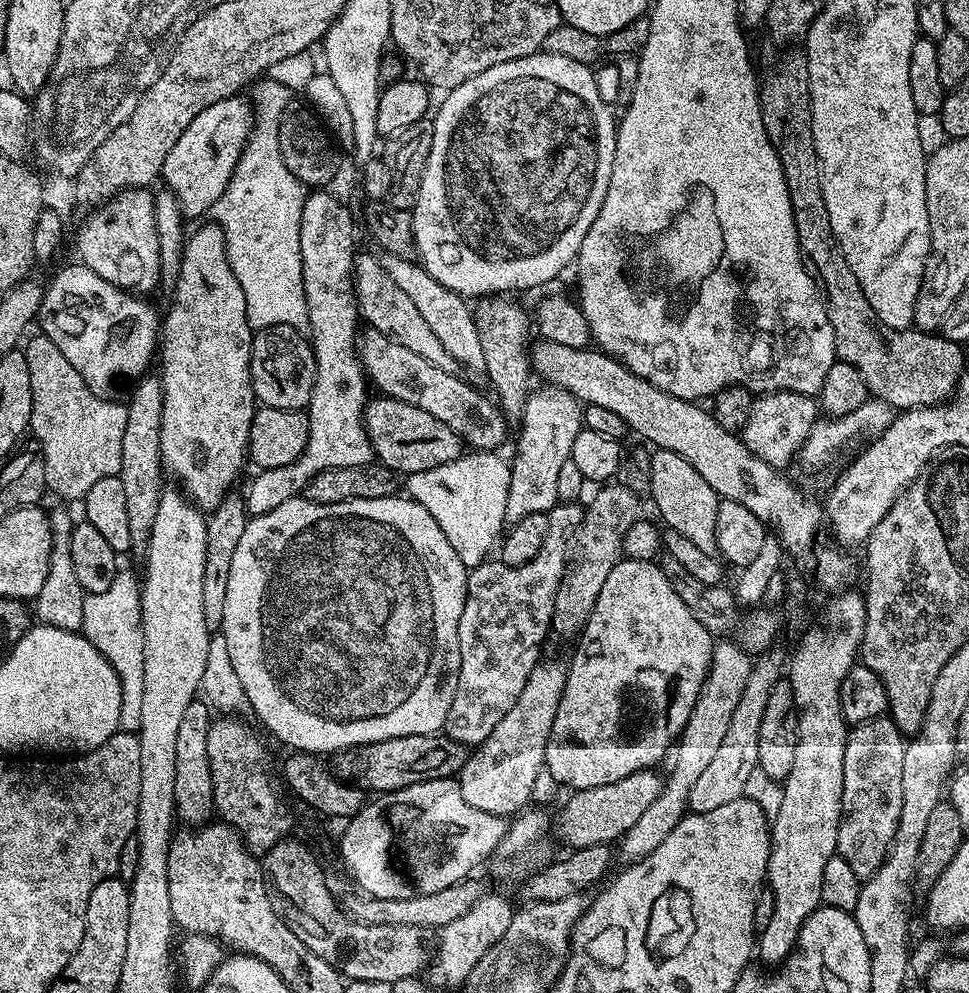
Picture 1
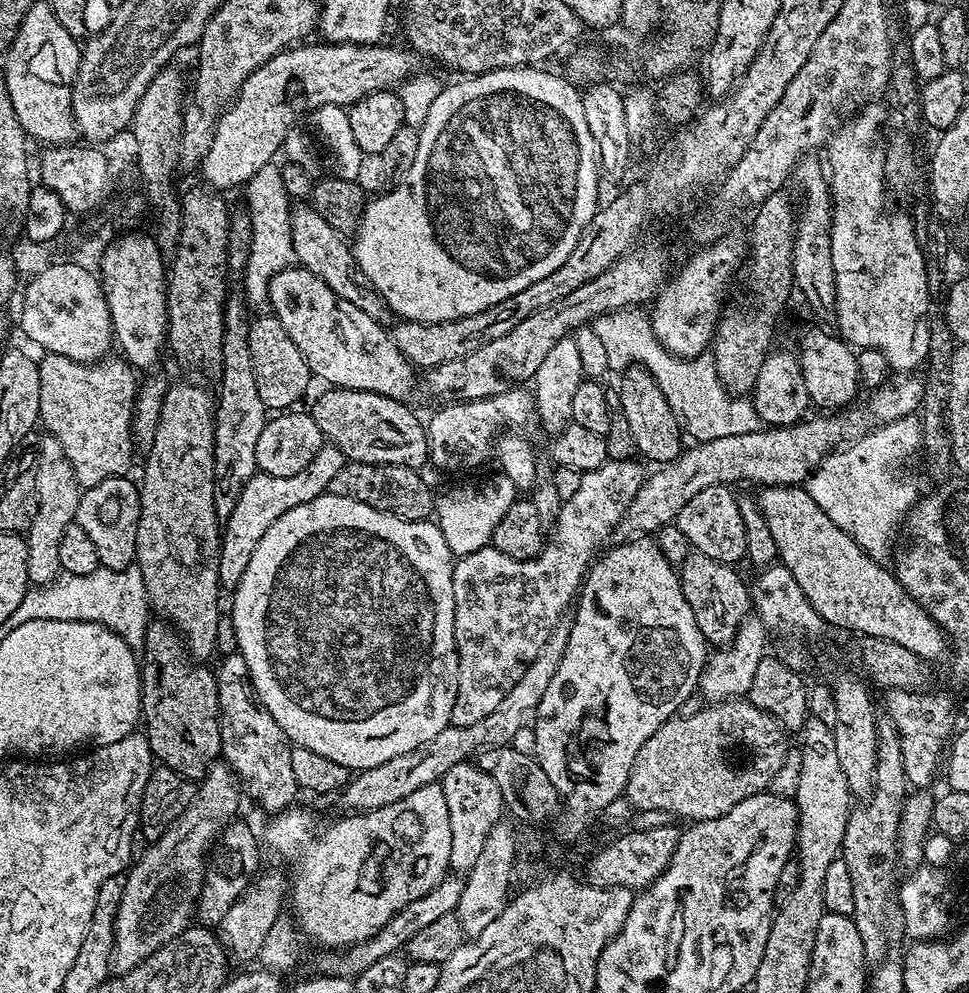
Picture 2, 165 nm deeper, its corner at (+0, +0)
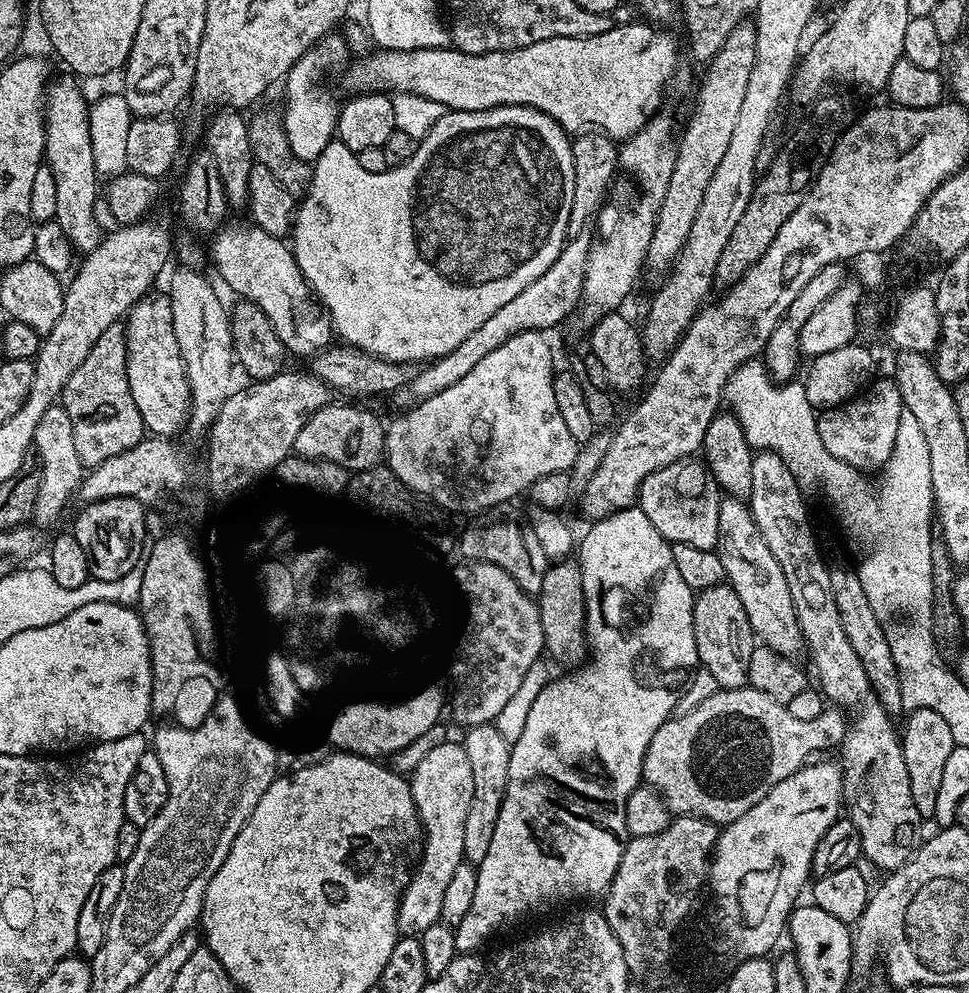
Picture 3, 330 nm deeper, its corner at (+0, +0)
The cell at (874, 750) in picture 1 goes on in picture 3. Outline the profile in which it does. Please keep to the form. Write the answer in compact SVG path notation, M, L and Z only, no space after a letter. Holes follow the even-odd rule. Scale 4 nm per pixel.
M725 495L720 502L719 518L718 518L718 532L720 534L720 543L718 545L718 551L722 558L722 566L724 567L724 575L727 583L732 585L732 589L738 594L738 598L742 598L742 607L746 610L746 618L750 618L750 626L757 637L767 647L778 650L783 656L791 656L793 658L799 657L799 652L805 651L804 635L798 624L798 614L794 610L794 598L790 596L790 586L786 584L786 574L782 574L782 566L778 566L778 558L774 558L774 553L771 552L770 546L766 546L766 538L762 538L762 530L758 530L758 522L754 522L752 517L752 510L743 499L736 496Z

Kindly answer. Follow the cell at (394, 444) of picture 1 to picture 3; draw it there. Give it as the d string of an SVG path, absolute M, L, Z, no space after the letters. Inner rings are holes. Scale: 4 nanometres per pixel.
M335 402L326 405L306 421L299 431L295 451L301 456L309 456L311 460L330 460L338 462L343 468L351 470L353 473L360 472L364 468L375 468L381 463L384 456L384 434L386 431L385 421L380 421L372 412L367 412L364 408L355 408L352 404L342 404Z

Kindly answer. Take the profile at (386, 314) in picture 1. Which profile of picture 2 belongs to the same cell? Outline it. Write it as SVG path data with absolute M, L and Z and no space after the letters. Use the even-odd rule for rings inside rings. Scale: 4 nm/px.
M297 203L291 211L290 230L299 267L310 270L318 278L322 278L322 282L326 282L326 286L330 286L334 294L346 298L346 302L354 302L358 310L366 310L366 314L370 314L370 318L374 318L379 324L387 325L390 309L378 292L371 286L365 286L358 279L356 258L352 255L349 241L344 241L347 239L336 232L334 226L330 226L330 222L326 222L326 218L322 218L322 214L315 212L307 203Z

